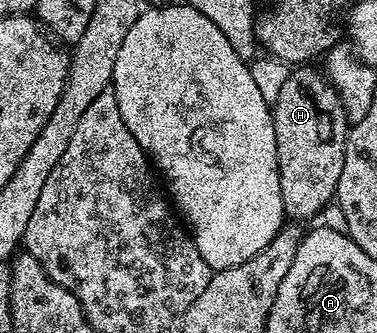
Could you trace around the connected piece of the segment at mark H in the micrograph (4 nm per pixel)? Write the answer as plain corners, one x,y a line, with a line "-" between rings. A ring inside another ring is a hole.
301,65
287,77
287,85
279,91
279,97
271,105
275,125
275,153
279,169
279,193
283,197
283,209
293,221
313,219
328,203
334,202
339,185
339,173
345,164
345,139
349,135
350,122
345,116
345,105
316,66

